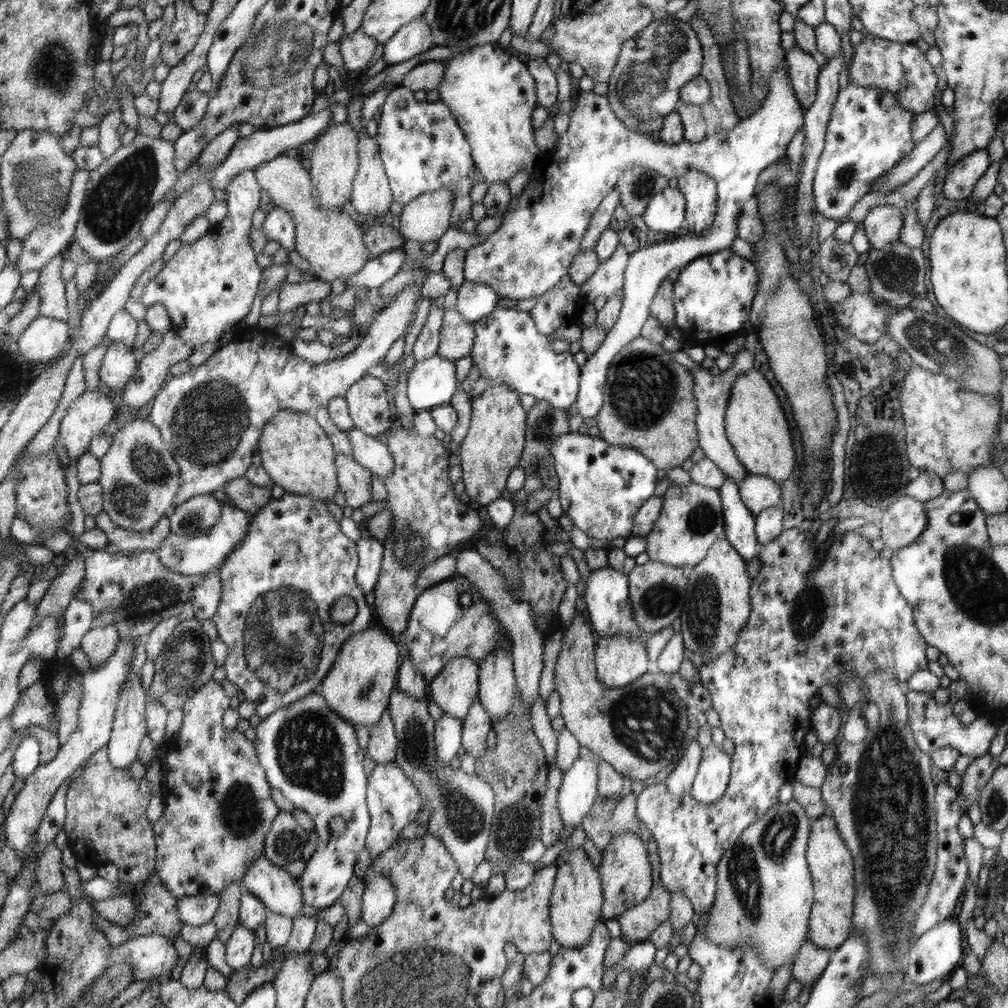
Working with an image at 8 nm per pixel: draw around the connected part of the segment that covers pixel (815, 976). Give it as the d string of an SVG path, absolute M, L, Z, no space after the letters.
M804 941L799 956L796 956L792 966L792 979L800 982L802 987L808 987L816 982L831 963L832 953L818 948L810 941Z

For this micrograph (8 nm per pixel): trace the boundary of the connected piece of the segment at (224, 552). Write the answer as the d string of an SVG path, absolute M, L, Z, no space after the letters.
M220 502L220 512L220 520L212 529L208 529L208 533L186 536L170 533L161 547L155 551L156 554L169 569L184 573L186 576L198 578L216 571L231 555L231 552L244 543L248 525L251 524L251 517L248 513L236 508L232 502Z

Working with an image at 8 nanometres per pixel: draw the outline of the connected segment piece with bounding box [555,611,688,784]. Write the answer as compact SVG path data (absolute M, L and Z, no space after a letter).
M576 612L572 623L568 626L558 625L563 630L563 643L560 656L555 666L555 691L561 698L560 716L564 719L568 729L580 743L580 747L587 748L596 758L608 762L614 770L626 777L629 782L643 781L648 784L648 778L656 776L658 772L670 772L683 756L684 738L688 730L688 713L685 701L678 696L666 673L650 671L642 675L626 687L608 688L598 677L595 664L597 650L596 640L600 637L591 627L591 622L581 612Z

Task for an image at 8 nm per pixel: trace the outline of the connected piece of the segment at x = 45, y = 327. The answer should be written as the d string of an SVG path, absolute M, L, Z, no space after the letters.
M38 316L20 335L20 352L31 364L42 365L62 357L71 340L68 322Z

